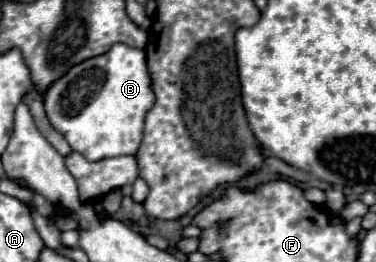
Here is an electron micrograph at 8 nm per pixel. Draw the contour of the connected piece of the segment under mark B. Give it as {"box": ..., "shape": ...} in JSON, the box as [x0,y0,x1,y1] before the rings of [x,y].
{"box":[39,43,155,161],"shape":[[[115,43],[107,53],[73,65],[39,95],[49,123],[87,161],[135,155],[143,139],[143,121],[155,103],[143,49]]]}

